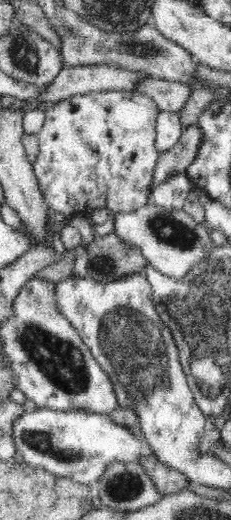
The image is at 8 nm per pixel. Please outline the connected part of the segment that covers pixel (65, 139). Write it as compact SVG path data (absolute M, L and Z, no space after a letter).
M97 91L89 94L75 94L71 98L60 99L59 102L49 103L44 106L45 122L38 134L39 140L39 156L32 165L35 170L35 175L38 179L40 192L43 193L48 209L62 213L66 216L74 216L85 210L93 211L97 208L107 208L109 211L117 213L127 213L136 209L145 207L150 204L150 195L152 194L152 186L157 184L154 179L155 168L159 159L159 152L156 148L157 129L157 114L160 110L155 104L155 101L149 95L141 94L139 91Z

